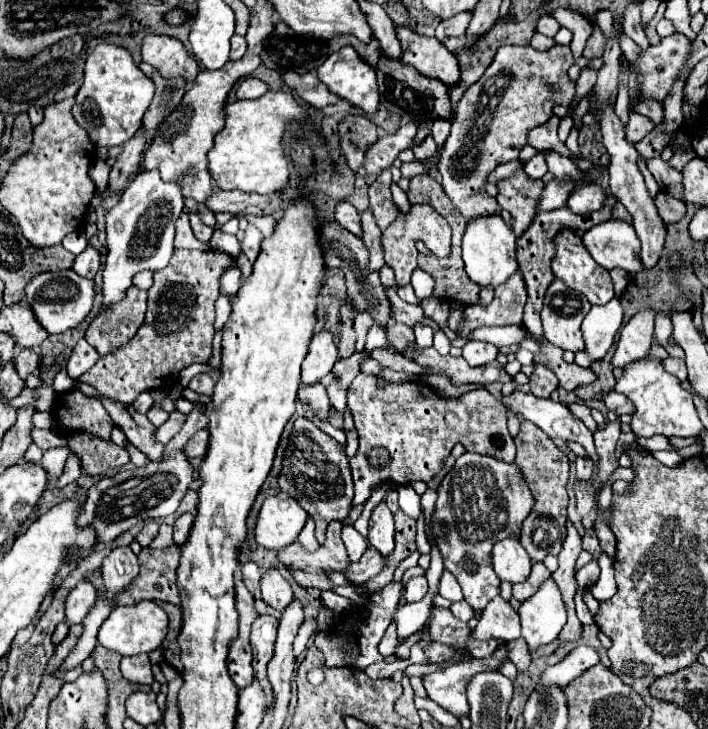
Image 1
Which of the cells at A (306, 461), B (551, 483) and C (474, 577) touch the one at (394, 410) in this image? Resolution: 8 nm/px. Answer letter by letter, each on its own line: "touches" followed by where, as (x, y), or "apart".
A: touches (352, 481)
B: touches (516, 450)
C: touches (490, 456)

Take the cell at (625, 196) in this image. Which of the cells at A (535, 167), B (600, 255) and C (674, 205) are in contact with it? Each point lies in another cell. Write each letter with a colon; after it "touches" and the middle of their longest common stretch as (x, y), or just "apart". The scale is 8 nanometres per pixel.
A: apart
B: touches (640, 245)
C: touches (658, 212)

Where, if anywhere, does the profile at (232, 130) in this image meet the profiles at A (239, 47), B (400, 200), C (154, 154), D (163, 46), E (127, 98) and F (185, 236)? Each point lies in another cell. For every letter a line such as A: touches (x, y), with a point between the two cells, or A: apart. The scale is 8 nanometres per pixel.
A: apart
B: apart
C: touches (212, 146)
D: apart
E: apart
F: apart

